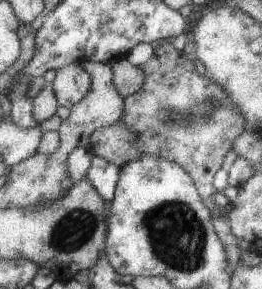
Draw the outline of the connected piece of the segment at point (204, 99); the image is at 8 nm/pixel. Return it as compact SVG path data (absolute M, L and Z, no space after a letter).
M168 40L154 48L151 57L138 66L143 71L143 85L134 94L123 98L122 115L112 125L96 128L90 133L88 148L94 156L109 161L117 168L142 154L172 160L174 163L180 164L191 175L200 199L204 200L210 211L213 211L213 215L222 215L225 210L217 206L211 199L212 194L216 192L212 186L212 177L221 168L222 157L246 126L242 114L233 110L228 92L206 75L198 74L192 67L192 61Z

